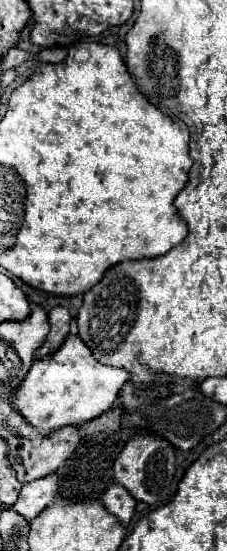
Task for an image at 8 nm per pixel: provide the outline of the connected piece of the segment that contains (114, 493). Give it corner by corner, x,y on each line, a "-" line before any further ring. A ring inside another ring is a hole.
109,483
109,487
105,489
101,499
103,499
107,511
111,511
121,523
125,523
125,525
129,523
137,501
125,487
121,487
119,483

